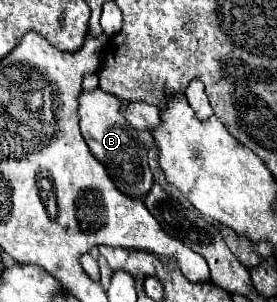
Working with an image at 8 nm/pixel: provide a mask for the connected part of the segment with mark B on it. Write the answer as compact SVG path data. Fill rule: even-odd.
M99 87L93 91L83 91L79 97L81 133L83 133L85 143L89 145L89 151L93 153L93 157L105 165L115 187L131 199L143 199L153 185L151 169L147 165L147 149L139 147L137 131L129 125L129 121L125 121L121 107L123 107L123 103L119 97L107 93Z

